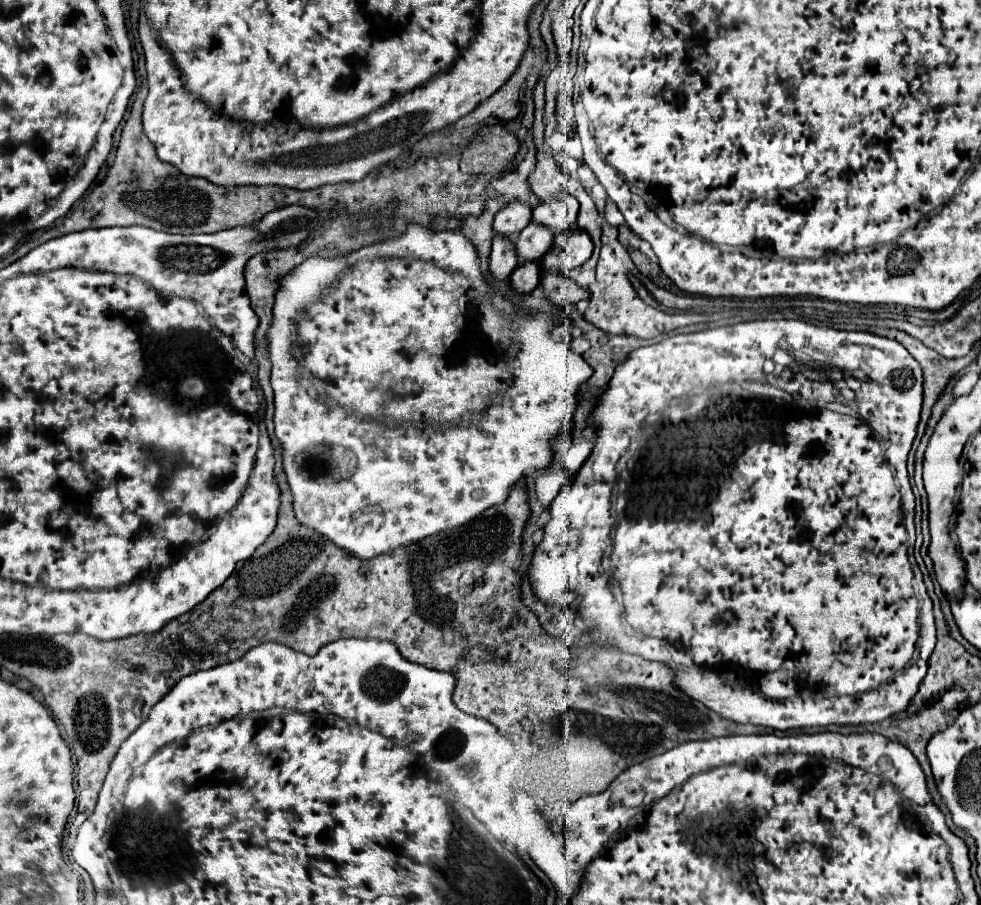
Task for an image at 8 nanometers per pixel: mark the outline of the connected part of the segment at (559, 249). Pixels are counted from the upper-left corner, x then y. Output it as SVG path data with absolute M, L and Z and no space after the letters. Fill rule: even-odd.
M582 230L574 234L558 234L554 238L552 248L544 254L540 260L540 268L544 272L558 270L560 274L570 274L574 268L582 266L586 260L590 260L594 250L594 244L590 236Z

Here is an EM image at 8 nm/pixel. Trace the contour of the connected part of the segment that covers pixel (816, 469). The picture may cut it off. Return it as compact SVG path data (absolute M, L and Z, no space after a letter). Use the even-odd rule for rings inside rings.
M782 319L782 320L756 320L756 321L752 321L752 322L740 322L740 324L734 324L734 326L722 326L722 328L712 328L712 329L707 329L707 330L702 330L702 331L699 331L699 332L694 332L694 334L676 334L676 336L670 336L670 338L664 338L664 340L662 340L662 342L656 342L656 344L650 344L650 346L642 346L642 348L636 348L636 350L632 350L632 352L630 352L630 354L628 354L628 356L626 356L626 360L624 360L624 362L622 362L622 364L620 364L620 366L618 366L618 368L616 368L616 370L614 370L614 376L612 376L612 378L610 378L610 382L608 382L608 388L606 388L606 390L604 390L604 392L602 392L602 394L600 394L600 398L598 398L598 402L596 402L596 408L594 408L594 410L592 410L592 414L590 414L590 420L592 420L592 422L594 422L594 426L596 426L596 442L594 442L594 446L592 446L592 452L590 452L590 456L588 456L588 458L586 458L586 462L584 462L584 464L582 464L582 468L580 468L580 470L578 470L578 474L576 474L576 478L574 478L574 482L572 482L572 481L568 481L568 482L567 482L567 483L566 483L566 484L565 484L565 485L564 485L564 486L563 486L563 487L562 487L562 490L560 490L560 492L558 492L558 496L556 496L556 498L554 498L554 500L552 500L552 504L550 504L550 520L548 520L548 524L546 524L546 526L544 526L544 536L542 536L542 542L540 542L540 544L538 544L538 546L536 546L536 550L534 550L534 556L532 556L532 562L530 562L530 570L528 570L528 578L530 578L530 584L532 584L532 590L534 590L534 594L536 594L536 596L538 596L538 600L540 600L540 602L544 602L544 604L546 604L546 606L552 606L552 604L558 604L558 606L560 606L560 608L562 608L562 610L568 610L568 606L566 606L566 600L564 600L564 594L566 594L566 592L574 592L574 594L576 594L576 596L578 596L578 598L582 598L582 600L580 600L580 606L578 606L578 614L580 614L580 618L582 618L582 620L592 620L592 628L590 628L590 638L592 638L592 642L594 642L594 644L596 644L596 646L600 646L600 640L604 640L604 642L602 642L602 644L604 644L604 646L606 646L606 640L608 640L608 648L618 648L618 649L620 649L620 650L622 650L622 651L624 651L624 654L640 654L640 656L642 656L642 658L648 658L648 660L658 660L658 662L664 662L664 664L668 664L668 666L670 666L670 668L672 668L672 670L674 670L674 686L676 686L676 688L678 688L678 690L680 690L680 692L684 692L684 694L686 694L686 696L690 696L690 698L692 698L692 700L696 700L696 702L702 702L702 704L704 704L704 706L706 706L706 708L708 708L708 710L712 710L712 712L716 712L716 714L718 714L718 716L726 716L726 718L728 718L728 720L732 720L732 722L740 722L740 724L756 724L756 726L770 726L770 728L776 728L776 730L792 730L792 728L810 728L810 726L830 726L830 724L840 724L840 726L850 726L850 724L852 724L852 726L858 726L858 724L874 724L874 722L882 722L882 720L886 720L886 718L890 718L890 716L892 716L892 714L896 714L896 712L900 712L900 710L904 710L904 708L908 708L908 704L910 704L910 700L912 700L912 698L914 698L914 696L916 696L916 692L918 692L918 686L920 686L920 682L922 682L922 678L924 678L924 676L926 676L926 668L928 668L928 658L930 658L930 654L932 654L932 650L934 650L934 644L936 644L936 628L934 628L934 618L932 618L932 614L930 614L930 604L928 604L928 612L922 612L922 600L920 600L920 598L918 598L918 596L914 596L914 594L916 594L916 592L914 592L914 570L912 570L912 564L910 564L910 554L908 554L908 548L910 548L910 532L908 532L908 524L912 524L912 518L914 518L914 494L912 494L912 490L910 490L910 482L908 482L908 472L906 472L906 460L908 460L908 452L910 452L910 448L912 448L912 442L914 442L914 436L916 436L916 426L918 426L918 422L920 422L920 410L922 410L922 400L924 400L924 398L922 398L922 384L924 384L924 378L922 378L922 368L920 368L920 364L918 364L918 362L916 362L916 360L914 360L914 358L912 358L912 356L910 356L910 352L908 352L908 350L904 350L904 348L902 348L902 346L900 346L900 344L898 344L898 342L896 342L896 340L890 340L890 338L884 338L884 336L876 336L876 334L870 334L870 332L846 332L846 330L837 330L837 329L834 329L834 328L832 328L832 327L827 327L827 326L814 326L814 324L806 324L806 322L802 322L802 320L786 320L786 319ZM784 352L804 352L804 354L808 354L808 356L810 356L810 360L812 360L812 362L814 362L814 364L828 364L828 366L836 366L836 368L840 368L840 370L846 370L846 372L850 372L850 374L852 374L852 376L856 376L856 378L858 378L858 380L860 380L860 382L862 382L862 388L860 388L860 392L858 392L858 394L856 394L856 404L852 404L852 412L848 412L848 414L842 414L842 412L834 412L834 410L828 410L828 408L824 408L824 410L820 410L820 408L816 408L816 406L800 406L800 404L796 404L796 402L794 402L794 398L792 398L792 396L790 396L790 394L791 394L791 395L793 395L793 396L794 396L794 397L797 397L797 396L799 396L799 397L801 397L801 398L802 398L802 399L804 399L804 392L805 392L805 387L806 387L806 385L801 385L801 380L804 380L804 379L801 379L801 378L805 378L805 377L798 377L798 376L797 376L797 377L796 377L796 375L795 375L795 373L796 373L796 372L797 372L797 373L799 373L799 372L801 372L801 370L802 370L802 367L801 367L801 366L798 366L798 365L797 365L797 364L796 364L796 362L795 362L795 361L793 361L793 360L792 360L792 358L791 358L791 360L790 360L790 362L789 362L789 359L787 359L787 361L786 361L786 362L785 362L785 359L784 359ZM764 374L789 374L789 389L788 389L788 390L787 390L787 392L788 392L788 393L790 393L790 394L784 394L784 398L780 398L780 396L758 396L758 394L752 394L752 392L750 392L750 388L742 388L742 386L736 386L736 384L730 384L730 386L728 386L728 384L726 384L726 386L722 386L722 382L744 382L744 380L752 380L752 381L761 381L761 376L762 376L762 375L764 375ZM700 384L720 384L720 386L714 386L714 388L710 388L710 390L708 390L708 392L706 392L706 394L708 394L708 396L706 396L706 398L700 398L700 404L698 404L698 406L694 406L694 408L688 408L688 406L686 406L686 412L682 412L682 408L678 408L678 410L680 410L680 416L678 416L678 410L676 410L676 412L672 412L672 408L670 408L670 410L668 410L668 412L664 412L664 406L668 406L668 400L670 400L670 398L672 398L672 396L682 396L682 394L688 394L688 392L690 392L690 386L700 386ZM658 410L663 410L663 412L660 412L660 416L658 416L658 420L656 420L656 424L654 424L654 426L648 426L648 430L646 430L646 444L644 444L644 448L642 448L642 452L640 452L640 456L638 456L638 458L636 458L636 476L630 476L630 480L628 480L628 486L626 486L626 490L624 490L624 502L620 502L620 506L618 506L618 518L616 518L616 528L615 528L615 526L614 526L614 523L615 523L615 520L614 520L614 518L613 518L613 516L612 516L612 514L611 514L611 513L609 513L609 512L610 512L610 510L611 510L611 507L612 507L612 505L613 505L613 503L614 503L614 500L615 500L615 499L613 499L613 494L612 494L612 489L613 489L613 486L614 486L614 483L616 483L616 482L617 482L617 479L618 479L618 476L619 476L619 474L618 474L618 473L617 473L617 472L616 472L616 462L618 462L618 460L620 460L620 456L622 456L622 454L624 454L624 452L626 452L626 450L628 450L628 446L630 446L630 442L632 442L632 438L634 438L634 436L636 436L636 432L638 432L638 430L640 430L640 426L642 426L642 424L644 424L644 420L646 420L646 416L648 416L648 414L652 414L652 412L658 412ZM854 412L860 412L860 420L856 420L856 416L854 416ZM582 484L588 484L588 490L582 490Z

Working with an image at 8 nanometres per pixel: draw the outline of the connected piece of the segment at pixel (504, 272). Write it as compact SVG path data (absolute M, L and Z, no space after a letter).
M496 236L492 242L492 254L490 254L492 276L496 280L508 280L516 266L518 266L518 256L512 240Z

